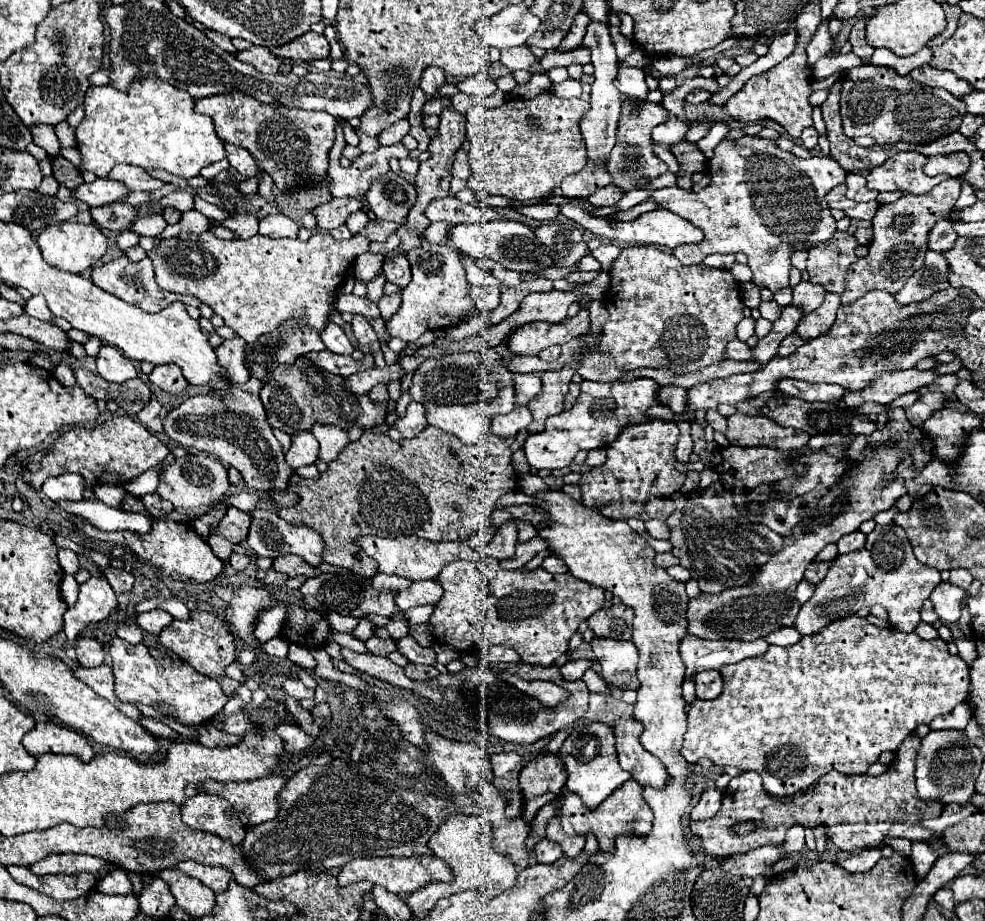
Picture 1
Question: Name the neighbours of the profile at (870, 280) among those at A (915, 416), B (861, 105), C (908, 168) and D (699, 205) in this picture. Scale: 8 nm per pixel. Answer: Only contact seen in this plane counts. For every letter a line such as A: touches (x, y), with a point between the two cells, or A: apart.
A: apart
B: apart
C: touches (930, 189)
D: apart

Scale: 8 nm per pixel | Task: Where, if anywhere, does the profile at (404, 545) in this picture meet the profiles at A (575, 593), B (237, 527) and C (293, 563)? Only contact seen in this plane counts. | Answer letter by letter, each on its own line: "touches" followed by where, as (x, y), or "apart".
A: touches (444, 566)
B: apart
C: apart

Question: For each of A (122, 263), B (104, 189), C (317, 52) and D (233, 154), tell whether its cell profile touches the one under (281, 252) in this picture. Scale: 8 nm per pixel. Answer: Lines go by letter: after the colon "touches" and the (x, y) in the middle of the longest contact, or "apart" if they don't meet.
A: touches (169, 290)
B: apart
C: apart
D: apart

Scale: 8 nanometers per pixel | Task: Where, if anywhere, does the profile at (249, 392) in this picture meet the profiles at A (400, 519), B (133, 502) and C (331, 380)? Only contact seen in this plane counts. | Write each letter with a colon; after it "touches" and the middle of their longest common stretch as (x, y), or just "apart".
A: touches (287, 480)
B: apart
C: touches (266, 415)

